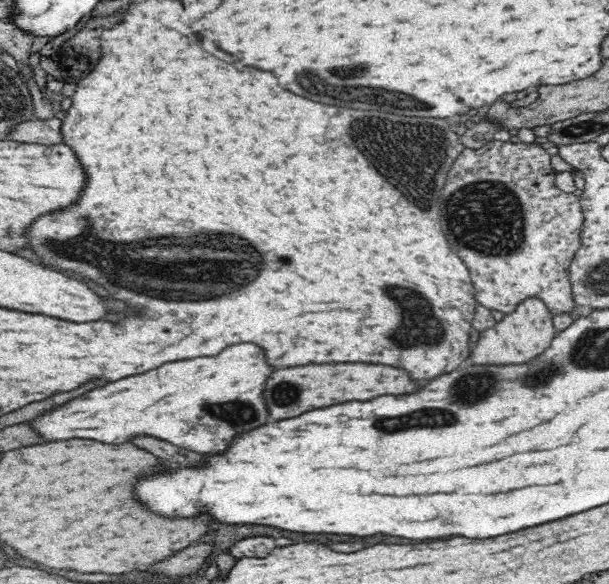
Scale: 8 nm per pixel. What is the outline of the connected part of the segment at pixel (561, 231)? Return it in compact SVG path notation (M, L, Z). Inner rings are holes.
M492 140L479 148L464 148L458 157L452 163L452 167L448 170L446 185L444 191L440 195L440 219L444 219L450 227L442 227L444 235L448 237L448 243L452 245L452 249L456 251L456 255L466 263L466 267L470 269L474 289L476 289L476 299L478 304L484 307L502 311L502 313L512 313L512 309L524 301L526 297L535 295L539 297L554 316L556 313L571 313L574 309L574 300L572 300L572 288L570 288L570 280L568 280L568 267L570 261L576 253L576 249L580 248L580 229L584 223L584 214L580 205L578 193L566 193L556 188L554 177L556 170L550 164L550 154L547 146L541 144L527 144L524 142L513 143L510 141Z

